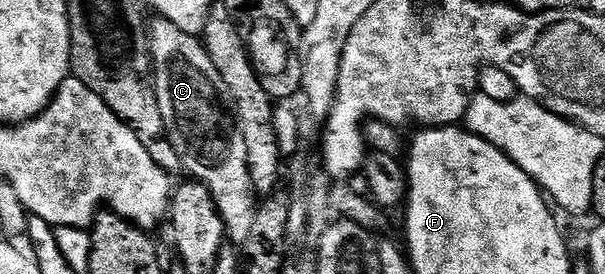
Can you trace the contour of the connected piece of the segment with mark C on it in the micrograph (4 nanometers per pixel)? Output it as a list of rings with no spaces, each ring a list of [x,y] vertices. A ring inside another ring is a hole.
[[[167,19],[155,20],[148,29],[151,76],[166,136],[172,141],[185,174],[208,189],[226,226],[227,240],[243,246],[260,203],[248,177],[248,153],[234,116],[234,98],[228,93],[228,85],[224,85],[216,65],[212,65],[212,57],[208,57],[199,36],[184,33]]]

